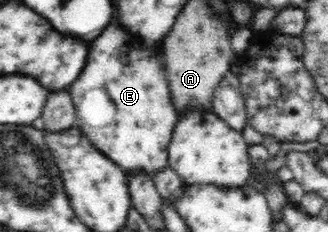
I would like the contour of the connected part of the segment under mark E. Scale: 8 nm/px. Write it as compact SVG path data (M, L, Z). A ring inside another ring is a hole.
M116 16L103 30L100 32L92 44L88 44L88 56L80 72L80 76L76 78L74 84L68 88L70 96L72 97L73 106L76 112L76 128L80 129L84 133L84 137L90 139L92 146L96 147L96 150L107 156L112 162L115 162L124 173L127 175L148 175L148 177L154 178L157 173L165 170L169 166L169 155L167 154L168 146L171 144L174 128L179 120L179 114L176 113L176 108L172 105L172 99L169 89L169 82L167 74L165 73L165 66L162 60L160 60L162 54L154 54L152 50L146 50L142 48L142 44L138 44L138 41L129 35L127 30L123 29L123 26L116 21Z

